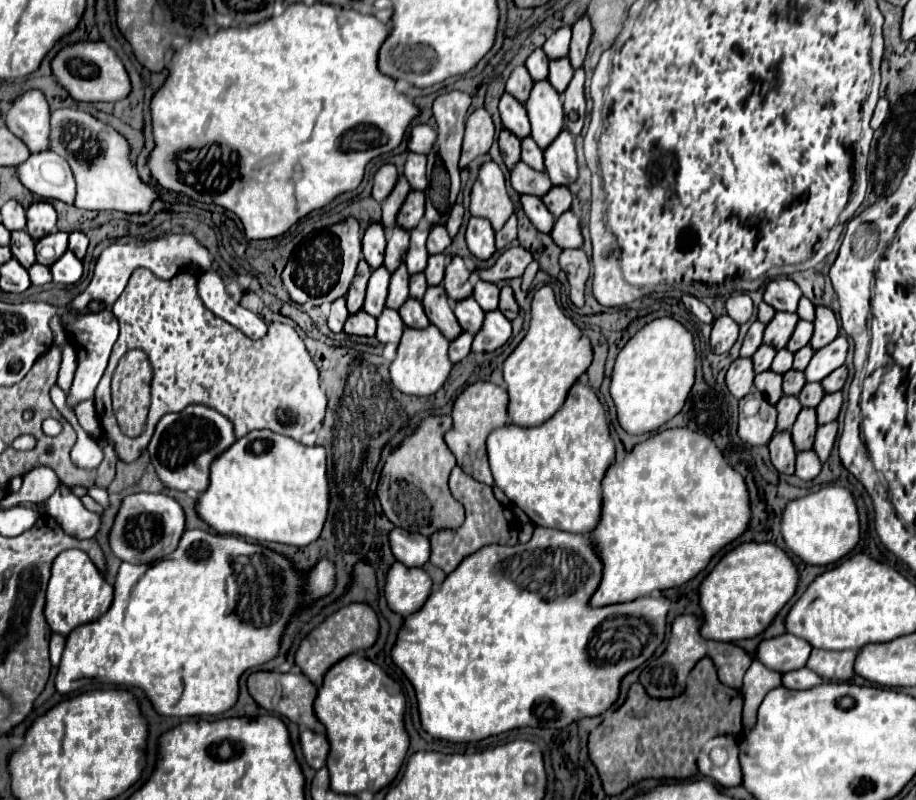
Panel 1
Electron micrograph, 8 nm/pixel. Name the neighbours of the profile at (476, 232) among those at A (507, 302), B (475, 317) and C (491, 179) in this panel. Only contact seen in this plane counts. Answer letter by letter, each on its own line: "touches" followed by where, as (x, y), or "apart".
A: apart
B: apart
C: touches (485, 219)

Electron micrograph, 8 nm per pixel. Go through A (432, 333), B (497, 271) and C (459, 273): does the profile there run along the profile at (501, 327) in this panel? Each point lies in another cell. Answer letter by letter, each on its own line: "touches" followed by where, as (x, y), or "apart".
A: apart
B: apart
C: apart

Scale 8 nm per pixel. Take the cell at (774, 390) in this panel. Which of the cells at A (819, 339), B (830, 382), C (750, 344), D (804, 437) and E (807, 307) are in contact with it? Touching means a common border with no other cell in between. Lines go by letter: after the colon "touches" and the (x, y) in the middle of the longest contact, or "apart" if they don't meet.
A: apart
B: apart
C: apart
D: apart
E: apart

